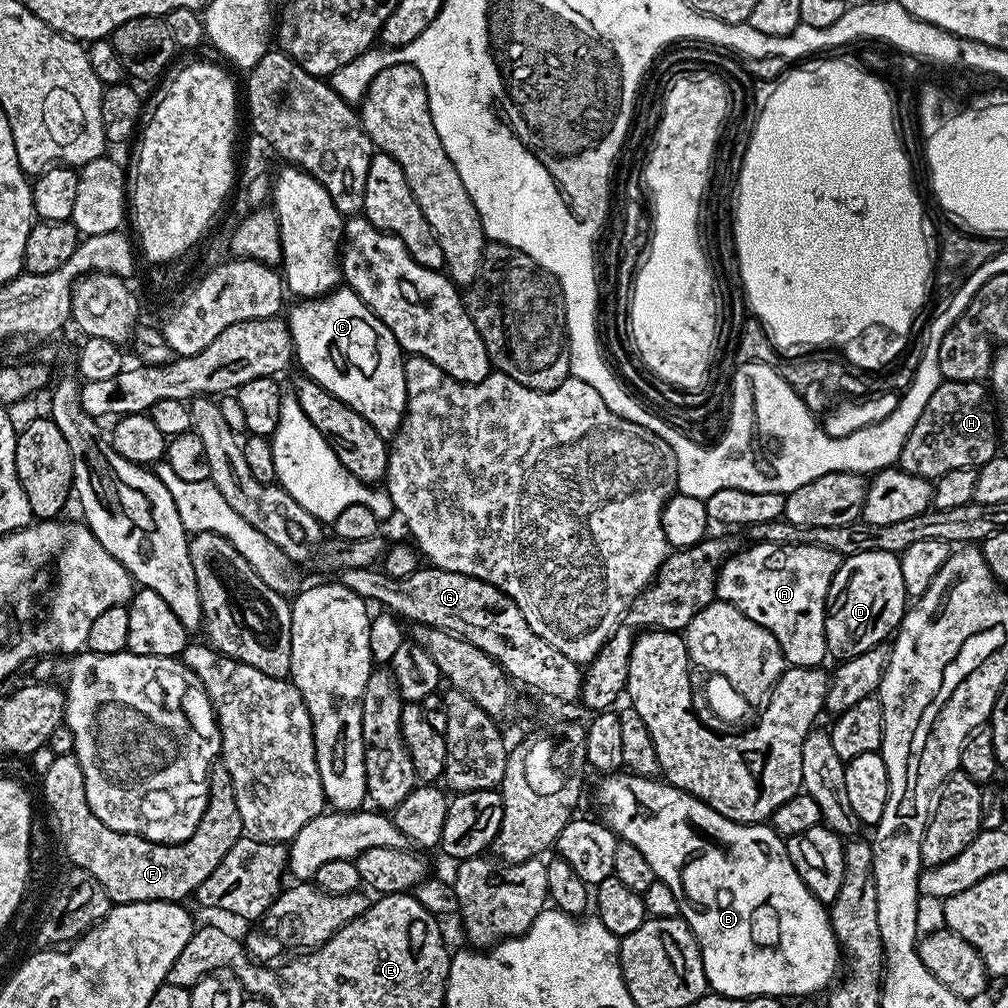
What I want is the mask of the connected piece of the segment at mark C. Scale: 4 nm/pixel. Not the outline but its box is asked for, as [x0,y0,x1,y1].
[286,286,408,436]

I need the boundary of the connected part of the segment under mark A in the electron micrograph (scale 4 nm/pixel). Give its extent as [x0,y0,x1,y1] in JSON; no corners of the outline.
[716,542,841,668]

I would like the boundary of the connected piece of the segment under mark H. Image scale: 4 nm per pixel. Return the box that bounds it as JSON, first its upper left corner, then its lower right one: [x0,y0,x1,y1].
[898,380,998,482]

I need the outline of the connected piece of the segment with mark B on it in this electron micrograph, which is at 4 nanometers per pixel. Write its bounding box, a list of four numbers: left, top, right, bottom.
[596,770,842,998]

